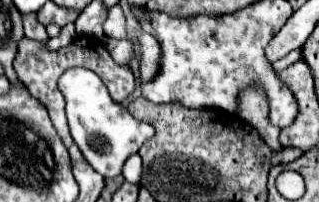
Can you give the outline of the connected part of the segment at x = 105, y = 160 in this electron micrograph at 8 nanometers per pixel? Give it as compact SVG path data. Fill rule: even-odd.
M83 67L67 69L59 79L59 91L65 97L65 113L67 113L71 137L79 145L89 165L105 179L113 179L121 175L125 161L131 155L135 155L147 139L155 135L155 129L149 123L137 121L123 105L113 103L107 87L93 71L87 71Z

